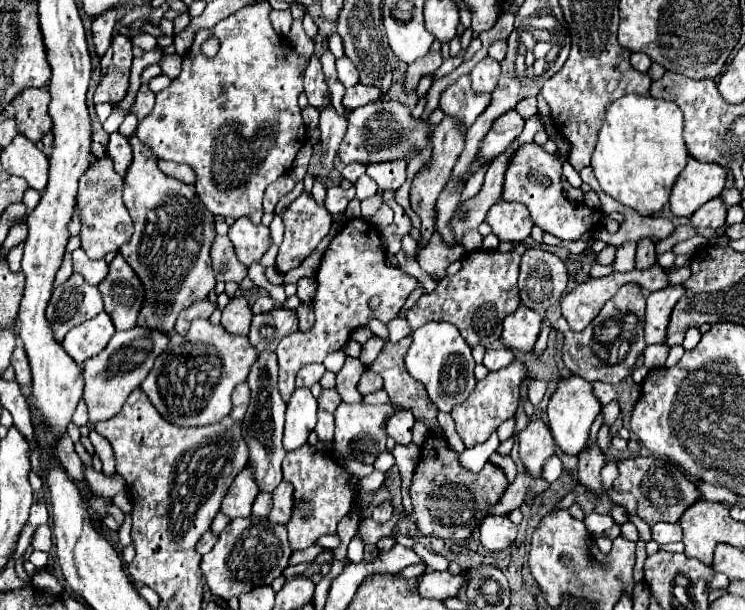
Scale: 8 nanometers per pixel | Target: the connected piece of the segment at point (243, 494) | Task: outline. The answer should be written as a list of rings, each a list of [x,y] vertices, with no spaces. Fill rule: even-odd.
[[[248,469],[240,471],[236,475],[236,479],[232,481],[232,487],[228,489],[228,493],[222,501],[222,509],[220,509],[228,519],[250,515],[250,507],[258,495],[258,487],[252,481],[254,479],[252,479],[252,473]]]

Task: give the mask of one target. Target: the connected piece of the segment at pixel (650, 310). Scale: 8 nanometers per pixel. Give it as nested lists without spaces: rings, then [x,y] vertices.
[[[668,285],[664,289],[650,293],[646,307],[646,327],[644,327],[644,339],[648,345],[664,343],[670,313],[684,293],[686,293],[684,285]]]

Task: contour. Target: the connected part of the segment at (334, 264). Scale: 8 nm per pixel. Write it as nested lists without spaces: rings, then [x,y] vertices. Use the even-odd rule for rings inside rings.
[[[350,219],[348,225],[338,231],[338,235],[332,239],[322,255],[316,283],[318,289],[312,301],[312,309],[316,315],[314,327],[308,333],[292,333],[278,343],[278,385],[280,395],[286,403],[294,391],[294,377],[300,367],[308,363],[322,363],[328,353],[342,349],[350,337],[350,331],[366,325],[370,317],[378,317],[384,323],[394,319],[408,299],[408,295],[400,287],[410,287],[410,293],[418,287],[418,281],[414,277],[388,265],[380,233],[364,219]],[[372,297],[380,297],[382,303],[378,309],[370,309]]]

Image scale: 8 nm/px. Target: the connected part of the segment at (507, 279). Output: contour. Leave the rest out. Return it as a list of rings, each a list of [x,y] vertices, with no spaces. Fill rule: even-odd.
[[[470,251],[462,259],[462,269],[456,275],[444,277],[432,293],[426,293],[418,303],[408,309],[406,321],[412,331],[430,321],[448,321],[456,325],[470,347],[484,345],[492,349],[500,341],[502,319],[514,313],[520,305],[518,295],[518,265],[520,255],[500,251]]]

